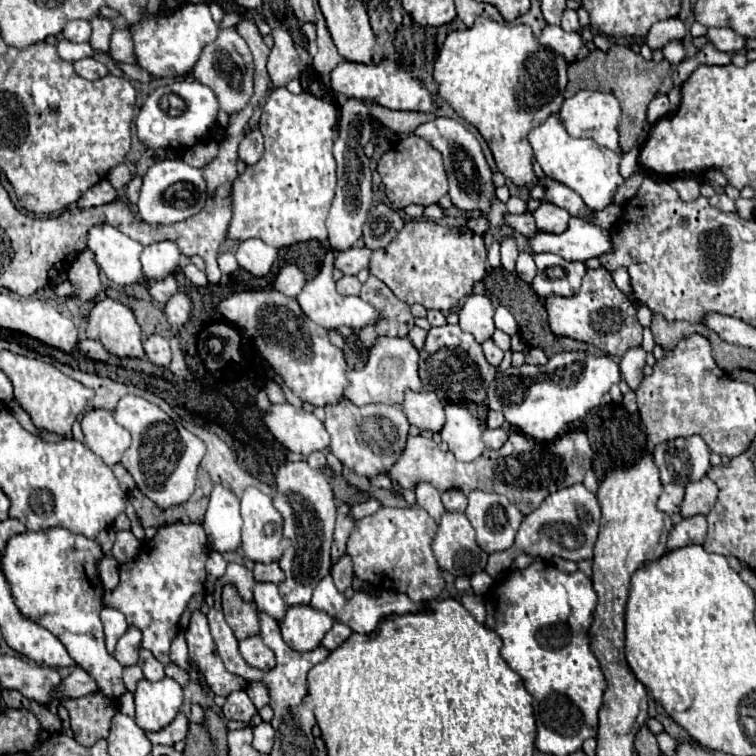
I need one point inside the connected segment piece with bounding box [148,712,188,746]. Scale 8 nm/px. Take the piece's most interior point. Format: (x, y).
(178, 730)

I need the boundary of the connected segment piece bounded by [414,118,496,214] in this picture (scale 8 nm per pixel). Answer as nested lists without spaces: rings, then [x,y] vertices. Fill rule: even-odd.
[[[436,118],[432,122],[426,122],[426,124],[418,126],[414,134],[428,140],[444,156],[444,170],[446,170],[448,184],[450,184],[448,194],[452,198],[452,204],[462,212],[480,210],[482,214],[488,214],[490,204],[496,196],[496,186],[492,182],[492,170],[482,154],[482,148],[480,148],[480,142],[476,140],[476,136],[466,126],[462,126],[460,122],[456,122],[452,118]]]

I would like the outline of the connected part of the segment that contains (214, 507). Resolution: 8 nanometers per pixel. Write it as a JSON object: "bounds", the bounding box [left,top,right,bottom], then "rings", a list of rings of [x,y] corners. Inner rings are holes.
{"bounds":[202,486,240,552],"rings":[[[214,486],[202,526],[216,552],[234,552],[240,546],[240,500],[232,490]]]}

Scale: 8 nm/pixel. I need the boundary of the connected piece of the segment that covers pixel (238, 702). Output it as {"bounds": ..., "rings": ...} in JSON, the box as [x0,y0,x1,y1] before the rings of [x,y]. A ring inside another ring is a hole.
{"bounds":[222,690,256,722],"rings":[[[244,690],[232,692],[224,706],[222,706],[222,714],[228,720],[242,720],[242,722],[250,722],[250,718],[256,714],[256,708],[252,704],[252,700],[248,698],[248,694]]]}

